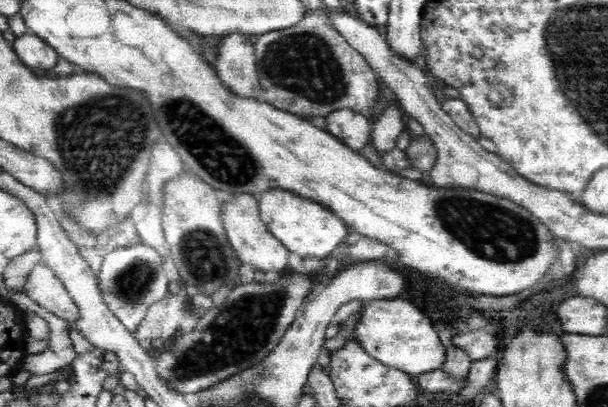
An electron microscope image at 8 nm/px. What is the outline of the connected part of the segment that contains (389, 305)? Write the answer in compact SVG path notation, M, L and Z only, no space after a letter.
M404 299L367 303L351 336L357 337L370 357L413 375L438 369L446 359L447 348L440 343L434 321L418 307L414 307L414 303Z

